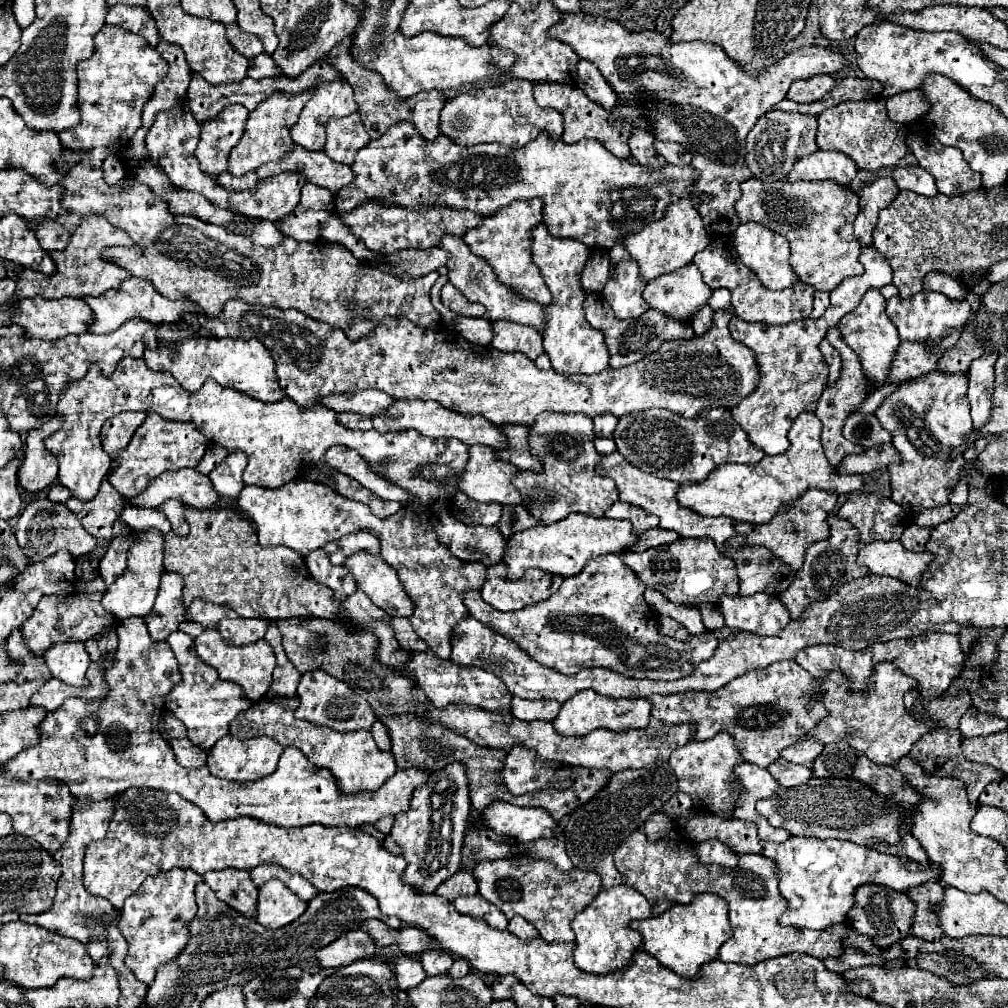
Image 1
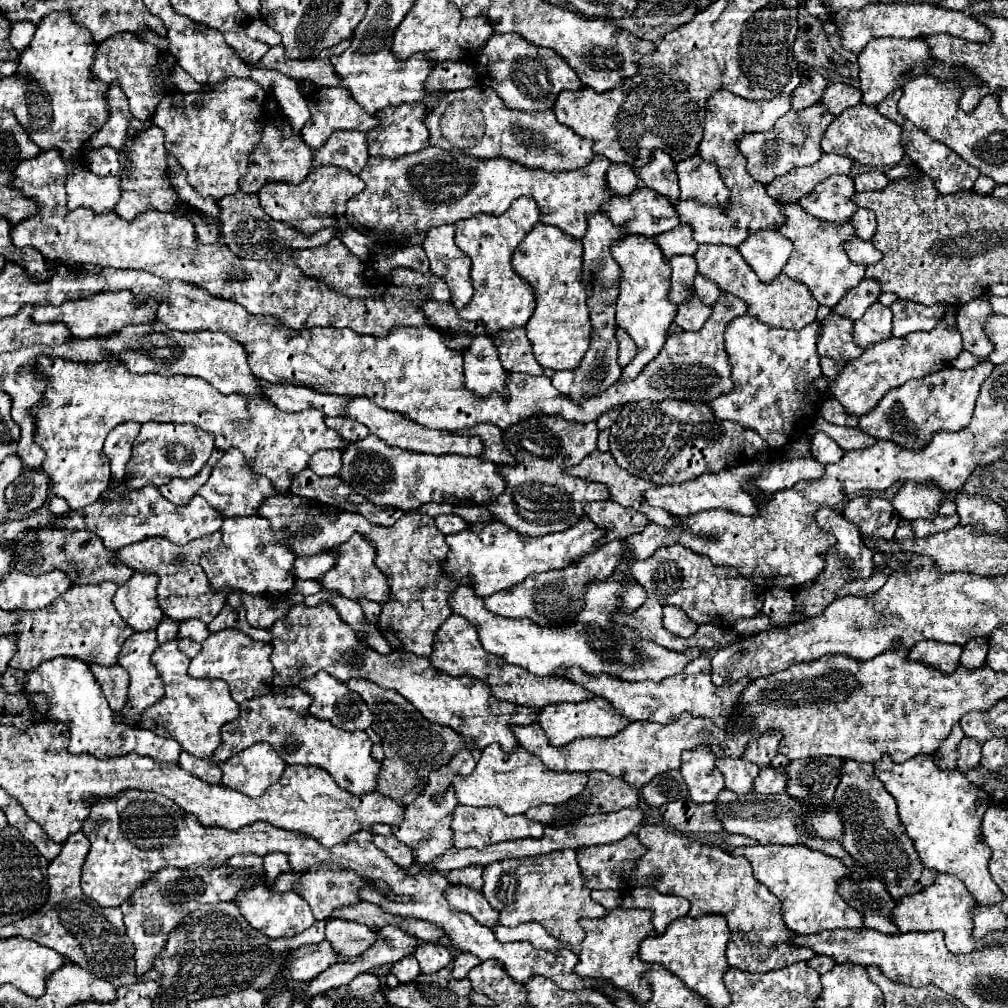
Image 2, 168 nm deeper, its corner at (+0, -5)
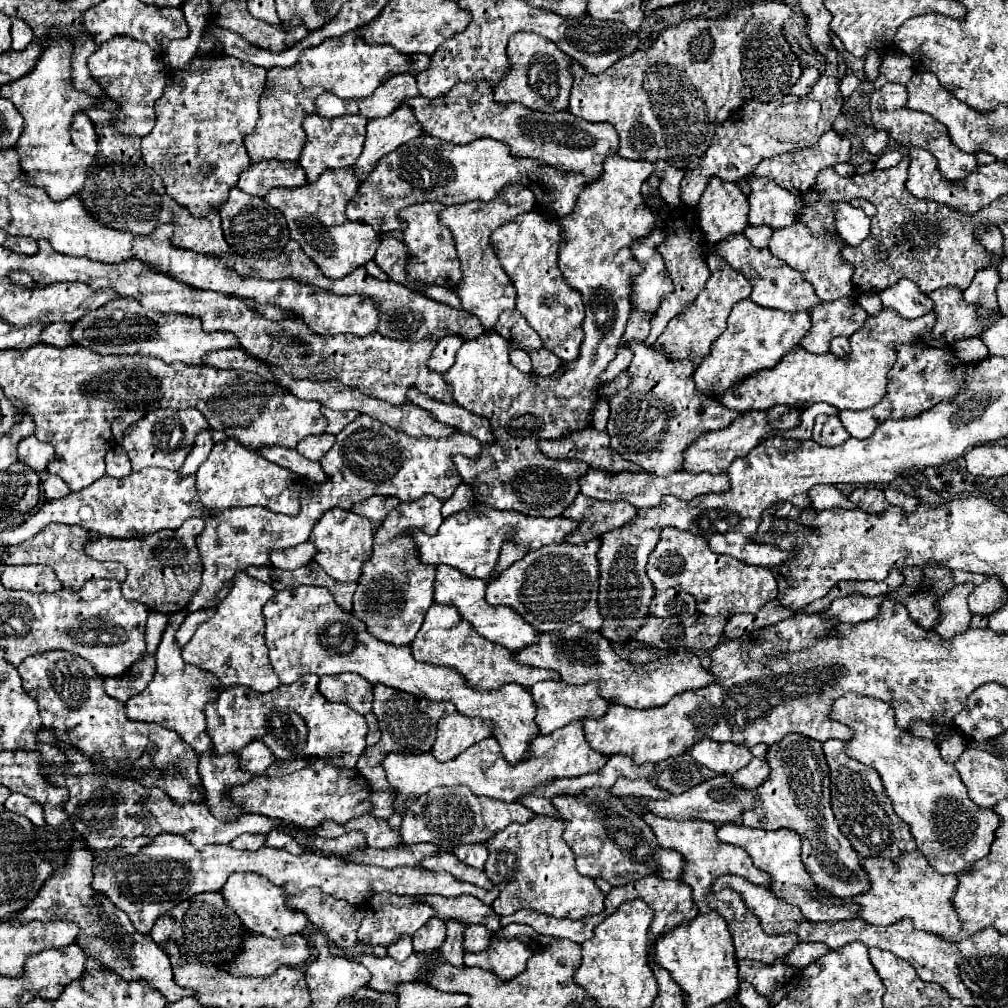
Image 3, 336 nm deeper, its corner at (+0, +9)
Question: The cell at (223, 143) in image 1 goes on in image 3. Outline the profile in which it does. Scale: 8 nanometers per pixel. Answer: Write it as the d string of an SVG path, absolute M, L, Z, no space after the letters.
M197 56L187 70L167 70L163 96L155 102L157 122L151 134L147 134L141 142L141 156L145 164L155 168L155 172L163 178L167 194L187 206L191 214L205 216L211 208L219 208L227 200L229 188L237 184L239 174L249 168L251 158L247 158L243 136L251 134L259 120L259 98L265 88L265 76L267 70L231 56L201 60Z

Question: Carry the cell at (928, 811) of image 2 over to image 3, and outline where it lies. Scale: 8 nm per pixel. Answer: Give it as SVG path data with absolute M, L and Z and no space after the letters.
M845 694L833 702L831 716L853 728L855 736L847 742L847 754L879 772L897 816L909 824L919 852L937 872L963 874L975 860L967 856L989 854L999 816L991 808L979 808L971 802L955 766L939 756L939 748L933 742L899 730L893 708L871 696Z

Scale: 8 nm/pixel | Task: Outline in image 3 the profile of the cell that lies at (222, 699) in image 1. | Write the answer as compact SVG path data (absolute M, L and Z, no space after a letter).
M187 612L169 614L169 626L165 628L161 644L155 652L157 670L153 674L153 680L141 694L137 694L129 702L125 702L125 706L127 706L129 720L155 722L159 726L173 728L197 754L201 754L201 752L211 750L211 740L207 736L207 724L205 724L203 710L205 710L207 702L215 702L215 698L219 698L219 694L223 692L223 684L219 682L219 678L215 678L215 674L183 662L181 646L175 642L175 634L177 634L181 622L185 620L185 616L187 616Z

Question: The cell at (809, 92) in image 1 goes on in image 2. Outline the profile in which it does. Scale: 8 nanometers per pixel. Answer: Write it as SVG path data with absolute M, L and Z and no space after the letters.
M819 72L801 74L801 84L793 92L793 104L791 104L793 110L803 110L819 102L825 88L827 88L827 80Z

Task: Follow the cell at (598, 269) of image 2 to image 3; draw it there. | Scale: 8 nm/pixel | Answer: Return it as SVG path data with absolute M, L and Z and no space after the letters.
M615 154L615 158L607 158L603 162L603 174L599 176L599 182L591 182L579 198L573 208L573 212L565 218L561 218L563 226L563 244L559 250L559 268L563 276L567 278L569 286L581 292L583 304L585 304L585 320L583 320L583 332L585 338L581 342L581 354L575 362L565 364L563 374L559 376L539 376L535 372L523 374L517 370L509 360L509 344L505 338L501 338L495 330L485 330L479 338L465 340L463 346L457 352L455 364L447 370L445 378L453 386L453 400L471 410L473 414L485 416L491 422L491 430L495 436L495 444L483 446L481 458L471 460L467 464L465 456L453 456L453 462L459 470L459 476L465 484L469 484L475 492L475 498L483 504L489 504L497 510L515 510L527 516L543 516L553 518L561 516L567 506L575 500L579 494L579 478L589 470L583 468L583 462L561 462L547 458L539 450L541 438L561 438L561 434L569 434L575 430L583 430L591 424L591 416L595 410L595 402L599 400L597 388L599 388L599 374L605 372L607 364L615 358L617 346L621 342L627 318L631 314L629 294L631 294L631 276L639 274L641 266L635 262L633 254L629 252L629 246L633 240L647 236L653 226L657 224L657 212L649 210L641 196L641 184L651 176L653 164L643 160L623 160Z

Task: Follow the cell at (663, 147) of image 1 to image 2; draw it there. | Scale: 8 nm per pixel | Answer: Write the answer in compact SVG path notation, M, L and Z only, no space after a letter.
M701 156L679 162L677 174L681 186L681 200L697 200L711 206L731 204L731 192L723 184L717 166L705 162Z

